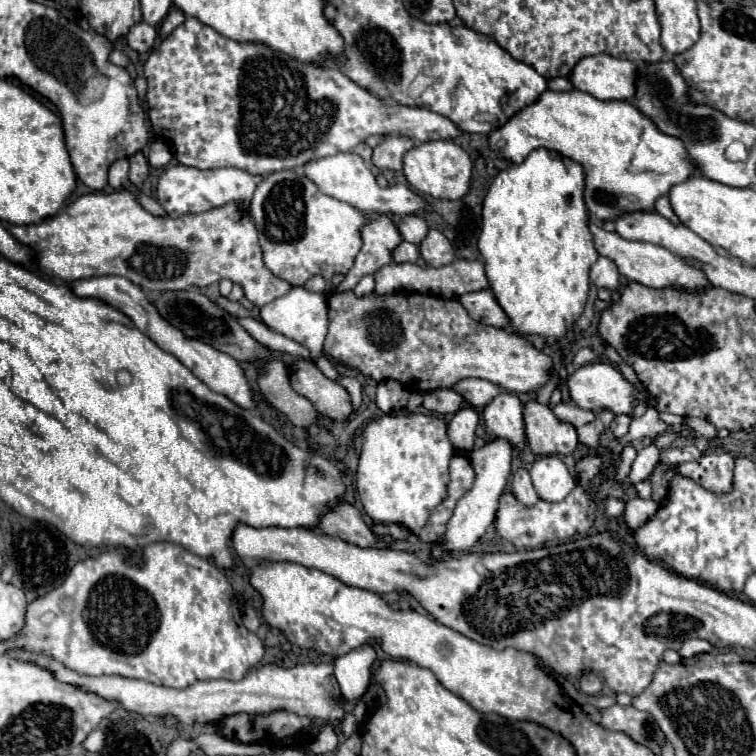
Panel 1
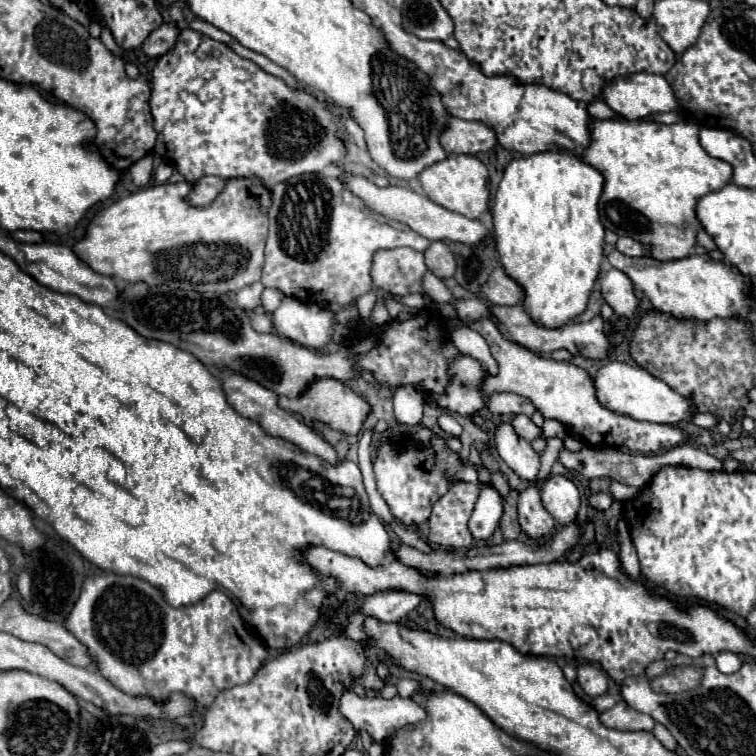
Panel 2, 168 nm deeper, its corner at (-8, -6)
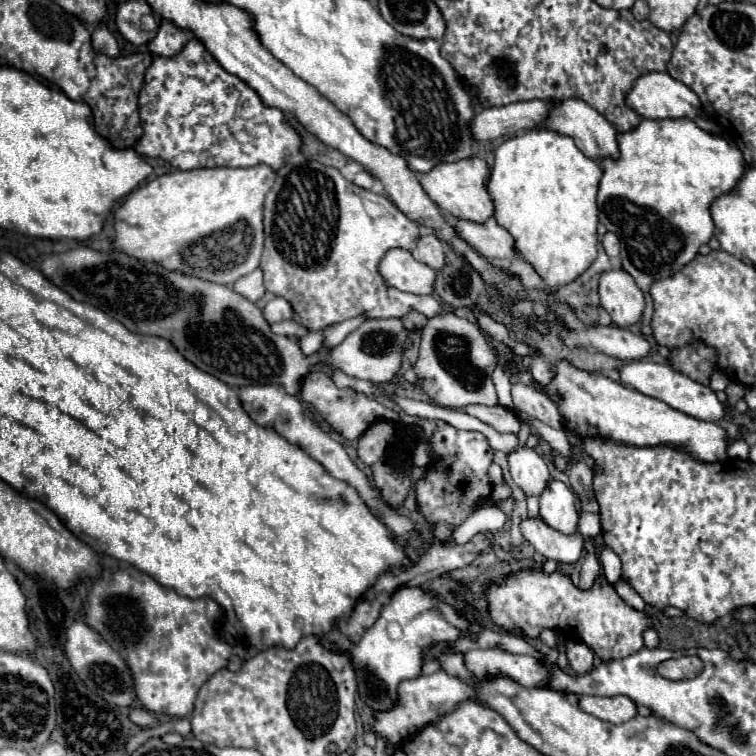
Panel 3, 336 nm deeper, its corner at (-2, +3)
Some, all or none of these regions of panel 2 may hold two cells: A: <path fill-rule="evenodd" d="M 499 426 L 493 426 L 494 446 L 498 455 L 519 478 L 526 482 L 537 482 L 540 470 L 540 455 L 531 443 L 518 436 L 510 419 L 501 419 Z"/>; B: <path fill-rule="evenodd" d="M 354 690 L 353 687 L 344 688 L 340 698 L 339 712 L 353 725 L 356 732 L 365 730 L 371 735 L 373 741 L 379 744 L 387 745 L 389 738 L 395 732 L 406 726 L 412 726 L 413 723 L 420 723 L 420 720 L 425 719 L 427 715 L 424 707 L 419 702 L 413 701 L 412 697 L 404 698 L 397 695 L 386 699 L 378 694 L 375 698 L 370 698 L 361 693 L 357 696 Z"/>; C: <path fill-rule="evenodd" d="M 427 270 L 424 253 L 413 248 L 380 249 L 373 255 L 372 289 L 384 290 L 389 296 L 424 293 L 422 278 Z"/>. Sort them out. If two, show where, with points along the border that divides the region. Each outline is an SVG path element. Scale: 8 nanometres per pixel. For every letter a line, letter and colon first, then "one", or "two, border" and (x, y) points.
A: one
B: one
C: one

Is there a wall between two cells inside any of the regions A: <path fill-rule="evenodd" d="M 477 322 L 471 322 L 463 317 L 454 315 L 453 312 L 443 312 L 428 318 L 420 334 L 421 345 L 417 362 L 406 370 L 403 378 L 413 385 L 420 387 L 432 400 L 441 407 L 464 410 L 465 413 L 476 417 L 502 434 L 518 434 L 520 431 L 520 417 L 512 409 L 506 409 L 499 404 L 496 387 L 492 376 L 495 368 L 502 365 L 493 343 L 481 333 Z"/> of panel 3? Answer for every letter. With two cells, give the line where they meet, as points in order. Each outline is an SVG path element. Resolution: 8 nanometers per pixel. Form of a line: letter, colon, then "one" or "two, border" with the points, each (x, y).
A: two, border (498, 404), (489, 406), (471, 403), (464, 410)

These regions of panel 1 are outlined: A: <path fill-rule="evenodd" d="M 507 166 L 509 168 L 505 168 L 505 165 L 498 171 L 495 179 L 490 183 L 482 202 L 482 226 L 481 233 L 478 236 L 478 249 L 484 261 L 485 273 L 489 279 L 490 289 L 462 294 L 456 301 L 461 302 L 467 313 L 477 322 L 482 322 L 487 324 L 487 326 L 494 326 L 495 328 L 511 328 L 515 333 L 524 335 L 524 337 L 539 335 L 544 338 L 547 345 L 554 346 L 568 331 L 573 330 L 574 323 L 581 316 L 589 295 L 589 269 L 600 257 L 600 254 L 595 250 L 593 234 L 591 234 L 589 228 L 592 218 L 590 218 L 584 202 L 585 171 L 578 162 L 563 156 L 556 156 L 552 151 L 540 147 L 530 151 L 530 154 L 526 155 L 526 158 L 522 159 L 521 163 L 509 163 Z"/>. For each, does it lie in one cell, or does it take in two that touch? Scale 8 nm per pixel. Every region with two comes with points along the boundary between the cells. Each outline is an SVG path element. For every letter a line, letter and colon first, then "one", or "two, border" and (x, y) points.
A: two, border (489, 289), (507, 315), (510, 327)

